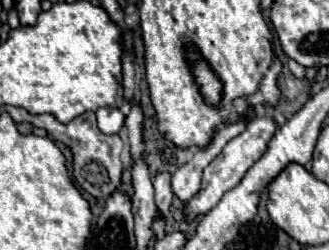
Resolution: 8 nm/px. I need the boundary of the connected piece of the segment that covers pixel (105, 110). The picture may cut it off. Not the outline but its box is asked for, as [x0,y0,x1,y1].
[96,107,124,133]

